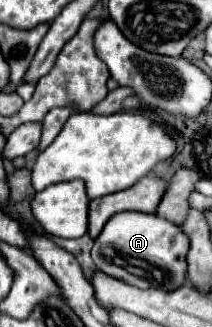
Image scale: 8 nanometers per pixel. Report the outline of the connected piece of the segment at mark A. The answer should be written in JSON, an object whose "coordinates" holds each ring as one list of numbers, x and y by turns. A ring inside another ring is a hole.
{"coordinates":[[117,213,105,223,103,231,95,239,91,257,95,265,111,277,123,279,135,287,165,289,173,291,187,281,187,261,189,239,179,229,179,225,169,223,157,215,149,213]]}

